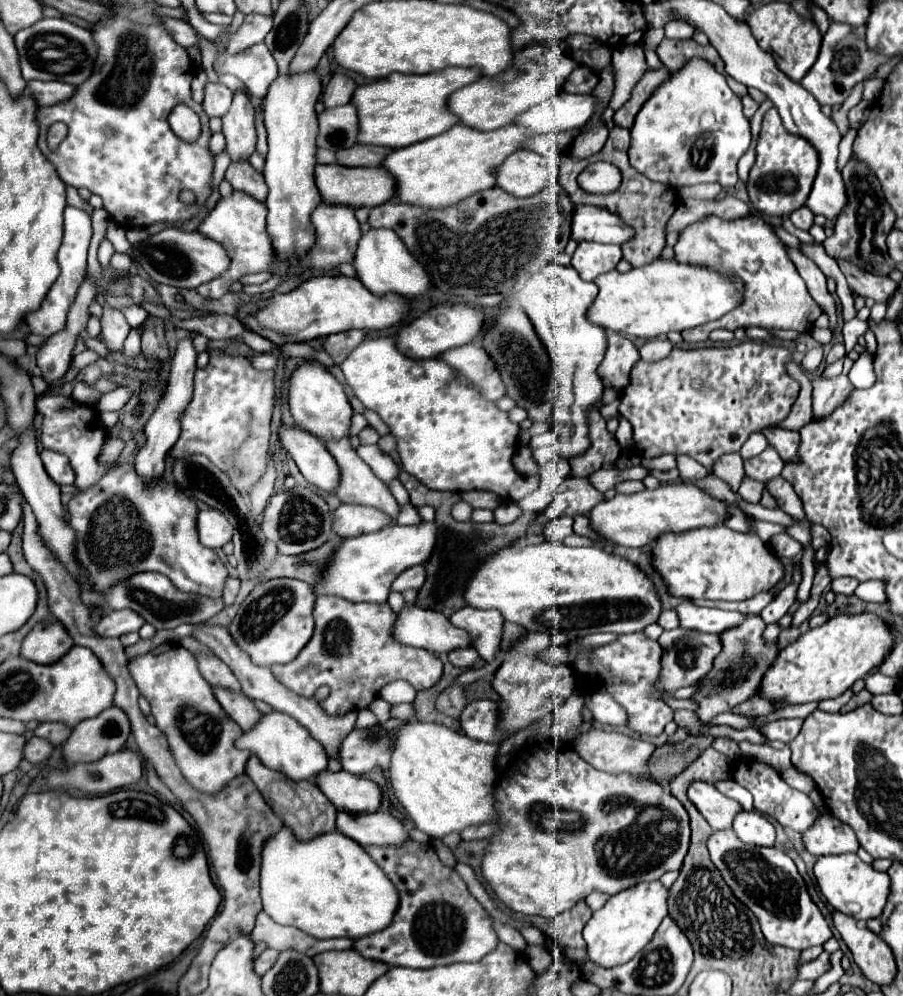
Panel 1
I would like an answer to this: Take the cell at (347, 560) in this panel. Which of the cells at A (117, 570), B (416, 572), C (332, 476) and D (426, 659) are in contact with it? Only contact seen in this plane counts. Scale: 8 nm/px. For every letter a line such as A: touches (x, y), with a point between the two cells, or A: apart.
A: apart
B: touches (403, 571)
C: apart
D: touches (352, 600)

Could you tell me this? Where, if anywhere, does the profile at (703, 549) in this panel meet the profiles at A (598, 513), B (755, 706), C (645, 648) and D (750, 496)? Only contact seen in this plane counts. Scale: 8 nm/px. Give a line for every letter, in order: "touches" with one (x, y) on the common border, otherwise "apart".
A: touches (672, 532)
B: apart
C: apart
D: apart

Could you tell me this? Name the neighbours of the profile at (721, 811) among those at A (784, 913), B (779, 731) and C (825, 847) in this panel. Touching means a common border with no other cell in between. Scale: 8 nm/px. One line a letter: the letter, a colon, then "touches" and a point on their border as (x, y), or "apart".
A: touches (722, 829)
B: apart
C: apart

